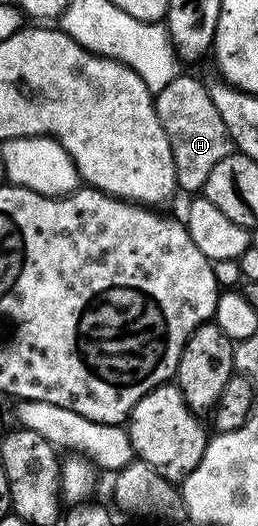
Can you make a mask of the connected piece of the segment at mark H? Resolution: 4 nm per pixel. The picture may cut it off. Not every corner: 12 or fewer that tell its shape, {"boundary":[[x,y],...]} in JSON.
{"boundary":[[208,85],[155,94],[177,190],[199,194],[234,149]]}

